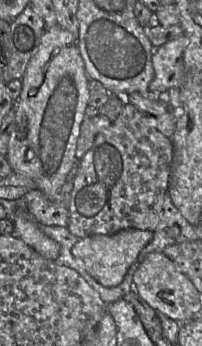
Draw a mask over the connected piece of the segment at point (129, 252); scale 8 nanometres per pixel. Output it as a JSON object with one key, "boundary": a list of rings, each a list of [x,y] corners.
{"boundary":[[[128,228],[113,234],[91,235],[79,239],[72,247],[72,255],[85,270],[105,287],[116,287],[123,281],[129,267],[153,238],[154,232]]]}

